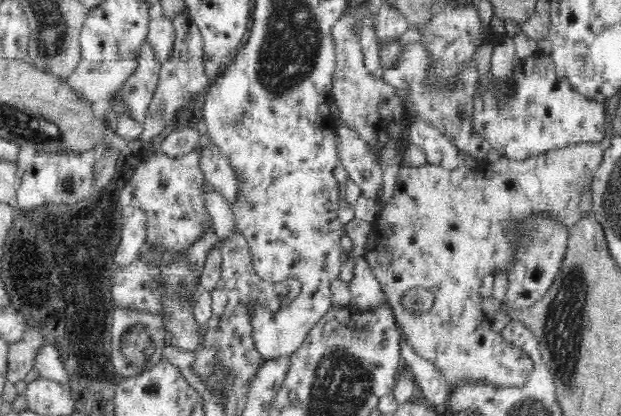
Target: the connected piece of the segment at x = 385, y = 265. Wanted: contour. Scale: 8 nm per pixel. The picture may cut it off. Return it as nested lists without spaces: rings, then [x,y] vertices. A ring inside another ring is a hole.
[[[579,140],[564,144],[563,148],[543,152],[540,155],[525,160],[511,161],[501,158],[495,163],[482,163],[480,166],[469,169],[468,172],[461,165],[456,165],[455,168],[445,168],[438,164],[429,163],[427,165],[419,165],[419,167],[402,166],[399,169],[394,184],[394,191],[390,199],[384,201],[381,211],[379,211],[376,220],[372,223],[371,233],[367,235],[363,259],[367,262],[367,265],[371,268],[371,273],[381,285],[383,294],[386,296],[388,302],[387,305],[389,305],[391,313],[400,326],[400,329],[404,332],[407,341],[415,348],[416,353],[432,361],[434,365],[440,368],[450,385],[455,384],[455,381],[460,376],[486,376],[486,379],[491,379],[494,383],[501,383],[505,387],[521,386],[527,381],[527,378],[533,371],[534,361],[525,350],[514,348],[505,342],[501,342],[501,336],[489,328],[488,317],[481,310],[483,299],[481,297],[481,285],[483,277],[495,272],[497,269],[498,271],[503,271],[508,277],[508,271],[512,270],[519,253],[523,250],[530,249],[534,245],[534,239],[537,238],[541,223],[554,223],[555,227],[563,227],[566,230],[576,225],[582,216],[579,210],[580,198],[590,189],[593,177],[599,165],[602,163],[603,157],[604,151],[601,149],[599,141]],[[418,287],[425,288],[435,298],[435,302],[430,311],[425,311],[421,314],[418,312],[409,312],[400,304],[400,300],[406,291]]]

